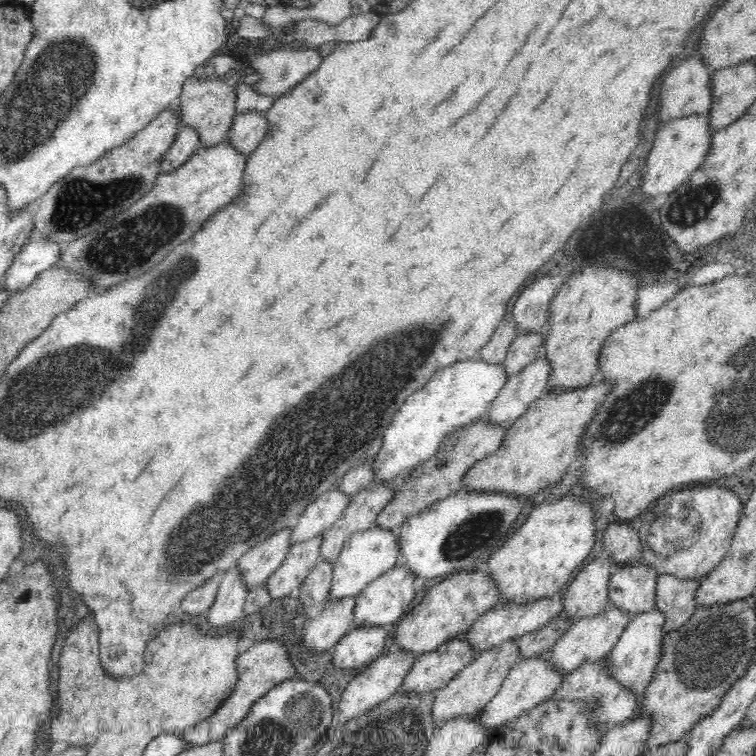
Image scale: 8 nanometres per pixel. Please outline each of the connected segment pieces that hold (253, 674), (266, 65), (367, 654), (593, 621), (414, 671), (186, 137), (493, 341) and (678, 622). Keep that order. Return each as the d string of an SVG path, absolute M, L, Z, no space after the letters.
M273 637L263 641L256 641L245 652L242 650L241 653L236 655L235 663L237 679L232 692L224 702L220 703L214 714L180 734L182 738L181 742L185 746L184 750L194 746L202 746L210 742L221 741L228 731L244 720L244 716L250 710L250 706L258 698L262 698L263 694L266 694L268 690L276 686L279 682L293 680L296 674L296 668L290 661L290 655L288 655L286 645L276 641Z
M276 49L261 55L254 54L247 59L247 66L258 74L252 90L256 94L276 99L316 70L321 60L318 49Z
M382 626L352 628L331 650L336 670L364 668L387 651L387 631Z
M606 607L600 614L592 618L582 618L573 621L569 629L552 645L544 655L547 664L553 672L560 676L578 670L584 662L595 662L604 659L607 652L618 642L624 627L630 621L630 616L625 616L624 610Z
M463 637L454 638L436 650L417 656L398 691L403 694L428 694L446 686L455 674L476 658Z
M180 127L174 135L168 150L161 156L158 168L161 172L170 172L182 166L198 149L200 142L193 128Z
M503 320L492 333L489 341L479 350L476 360L488 365L500 365L506 358L508 347L518 336L513 320Z
M667 574L655 578L655 608L664 615L663 634L680 628L695 612L695 595L699 580L677 580Z

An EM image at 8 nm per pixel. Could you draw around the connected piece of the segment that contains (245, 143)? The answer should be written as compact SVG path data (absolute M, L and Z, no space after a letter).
M236 113L223 142L229 144L238 154L249 155L265 133L265 113Z

